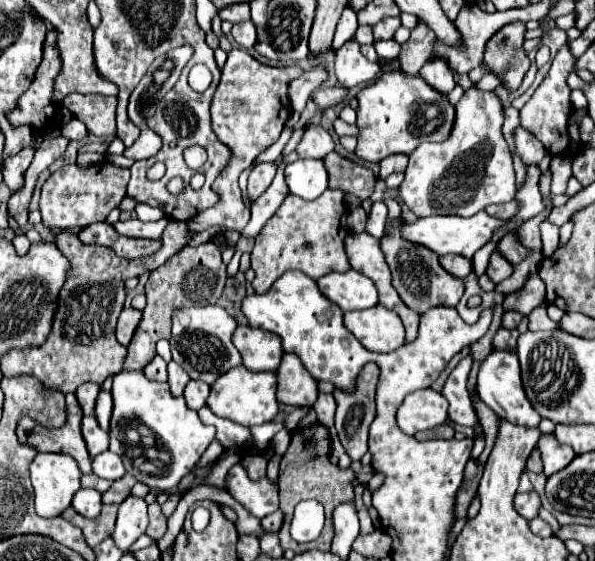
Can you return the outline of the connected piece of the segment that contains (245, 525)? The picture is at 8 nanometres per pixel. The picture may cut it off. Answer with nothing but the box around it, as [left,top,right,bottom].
[235,507,259,535]

